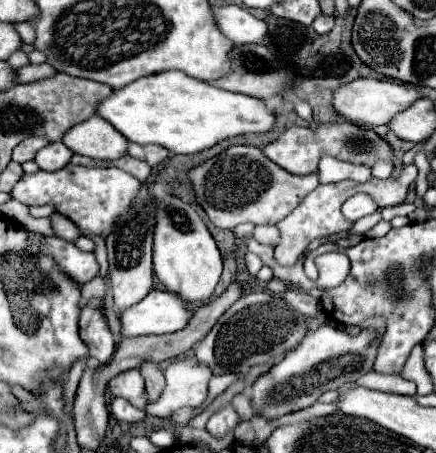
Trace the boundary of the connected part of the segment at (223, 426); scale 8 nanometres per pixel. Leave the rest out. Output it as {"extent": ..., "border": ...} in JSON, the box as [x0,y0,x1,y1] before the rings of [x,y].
{"extent":[207,404,239,436],"border":[[[231,404],[219,408],[217,412],[211,414],[209,422],[207,422],[207,432],[211,432],[213,436],[223,436],[229,430],[235,430],[235,426],[239,424],[239,416],[235,412],[235,408]]]}

